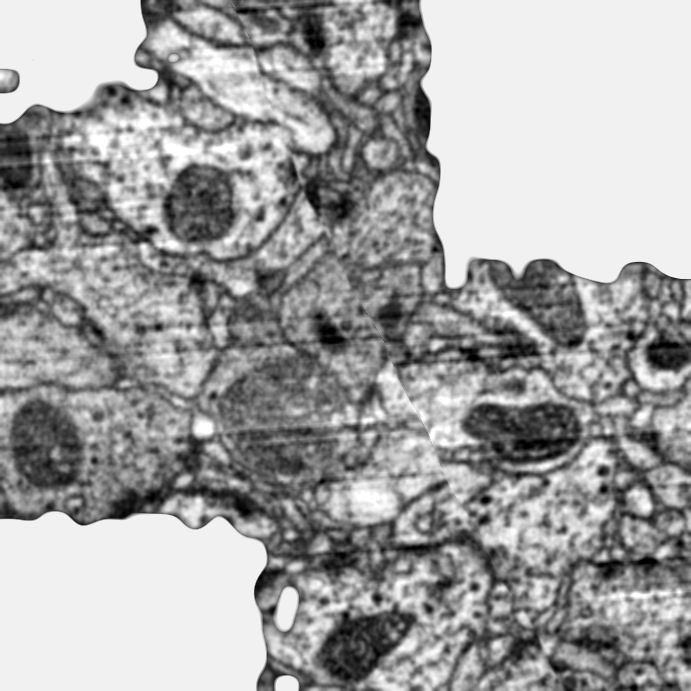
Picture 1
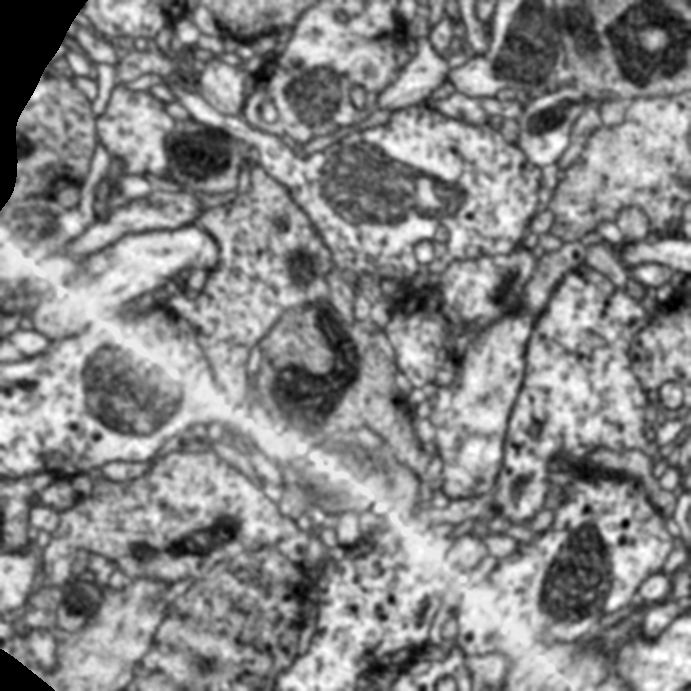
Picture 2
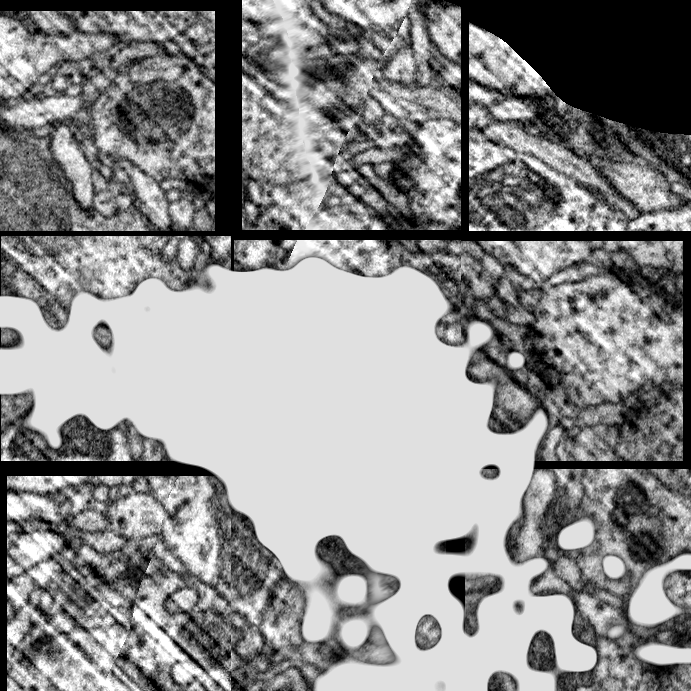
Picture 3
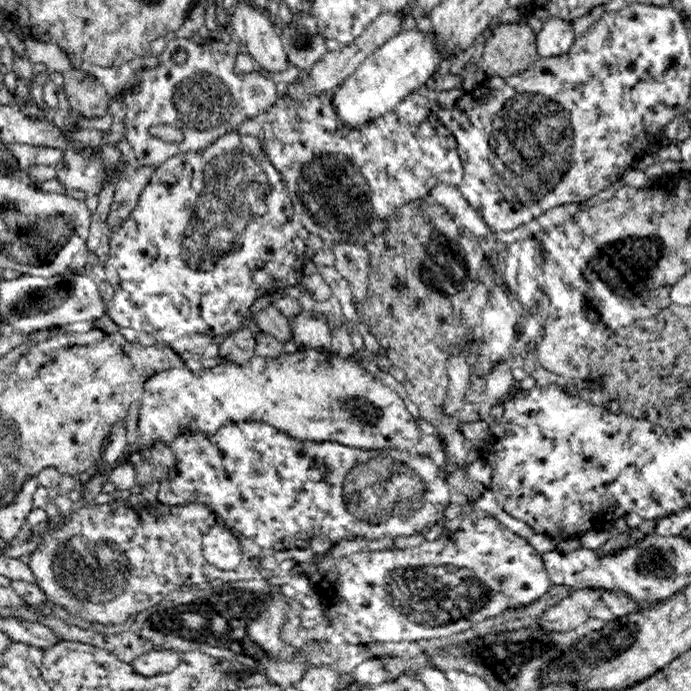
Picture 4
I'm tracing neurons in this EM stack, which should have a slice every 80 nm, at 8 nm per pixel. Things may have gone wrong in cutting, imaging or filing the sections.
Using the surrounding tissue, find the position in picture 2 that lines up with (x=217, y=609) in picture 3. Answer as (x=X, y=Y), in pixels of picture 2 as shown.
(x=334, y=128)

